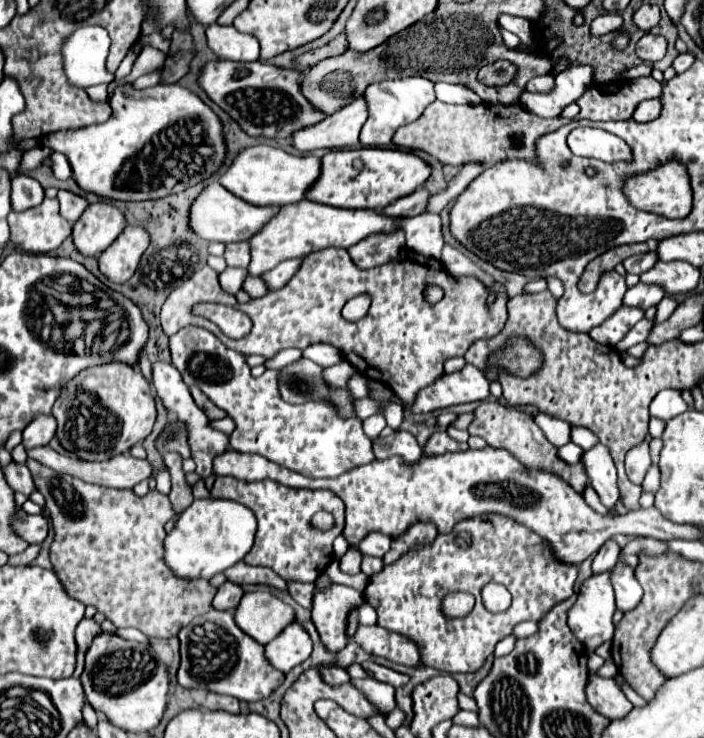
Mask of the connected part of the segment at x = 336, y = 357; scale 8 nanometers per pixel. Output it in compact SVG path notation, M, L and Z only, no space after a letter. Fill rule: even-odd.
M327 343L309 345L303 351L303 357L311 359L311 361L317 361L317 365L321 365L321 367L331 367L331 365L335 365L335 363L341 361L339 349L335 349L333 345L327 345Z

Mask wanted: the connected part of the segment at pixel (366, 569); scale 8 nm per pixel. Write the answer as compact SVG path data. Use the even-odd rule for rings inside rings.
M363 555L361 571L363 571L365 575L373 575L373 573L377 573L377 569L381 569L381 565L383 565L383 559L371 557L371 555Z

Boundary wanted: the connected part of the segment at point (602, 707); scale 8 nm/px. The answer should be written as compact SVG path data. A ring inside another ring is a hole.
M595 673L589 674L587 685L585 685L585 695L589 705L593 705L597 713L609 719L625 717L633 709L633 705L621 693L614 679L603 678Z

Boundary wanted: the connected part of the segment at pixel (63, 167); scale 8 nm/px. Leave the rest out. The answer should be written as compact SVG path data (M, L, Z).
M51 153L51 169L53 169L53 175L57 179L69 179L71 177L71 169L69 169L69 161L61 155L61 153Z

